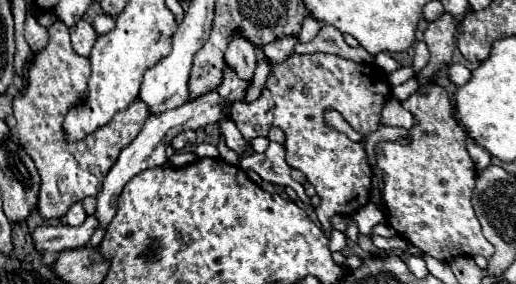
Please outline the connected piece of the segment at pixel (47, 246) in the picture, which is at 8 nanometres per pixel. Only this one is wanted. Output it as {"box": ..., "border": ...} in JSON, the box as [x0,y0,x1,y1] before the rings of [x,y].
{"box":[33,216,99,254],"border":[[[87,216],[87,220],[77,228],[65,226],[65,224],[39,226],[33,234],[33,242],[37,244],[37,250],[41,254],[73,250],[79,246],[87,246],[87,242],[97,226],[99,226],[99,220],[95,216]]]}

